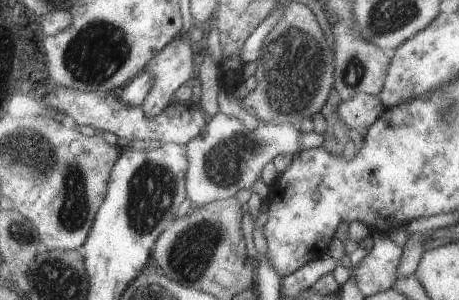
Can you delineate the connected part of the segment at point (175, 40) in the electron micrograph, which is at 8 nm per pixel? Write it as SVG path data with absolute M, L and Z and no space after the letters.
M176 35L146 62L142 71L150 73L154 81L140 105L146 117L162 113L172 102L178 86L193 77L193 56L190 40L185 35Z

